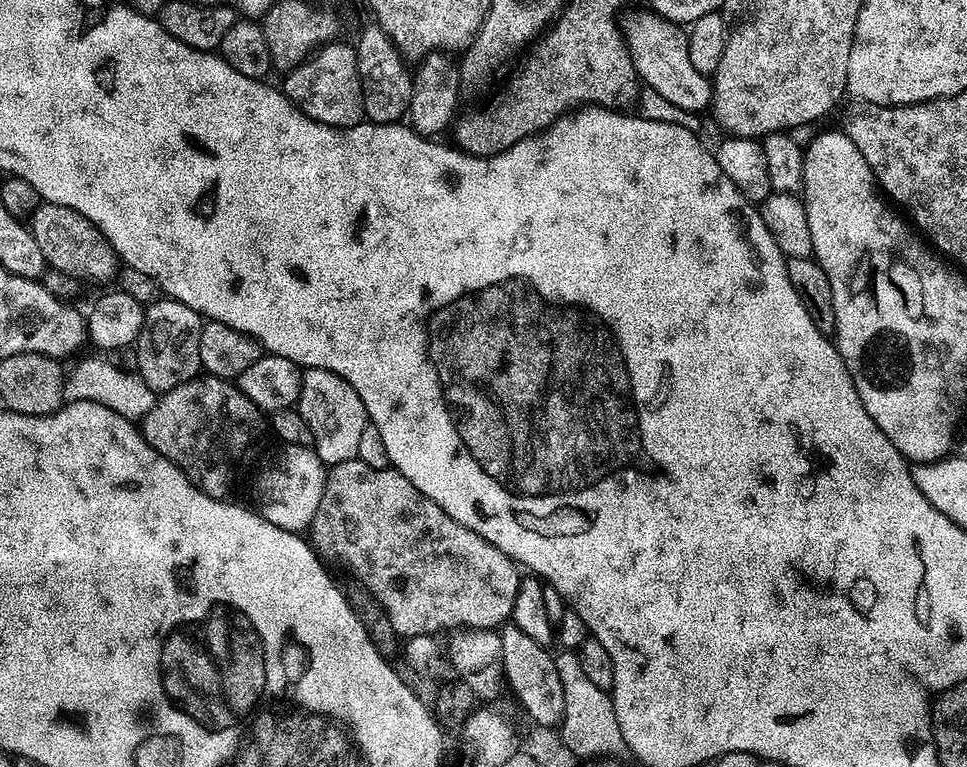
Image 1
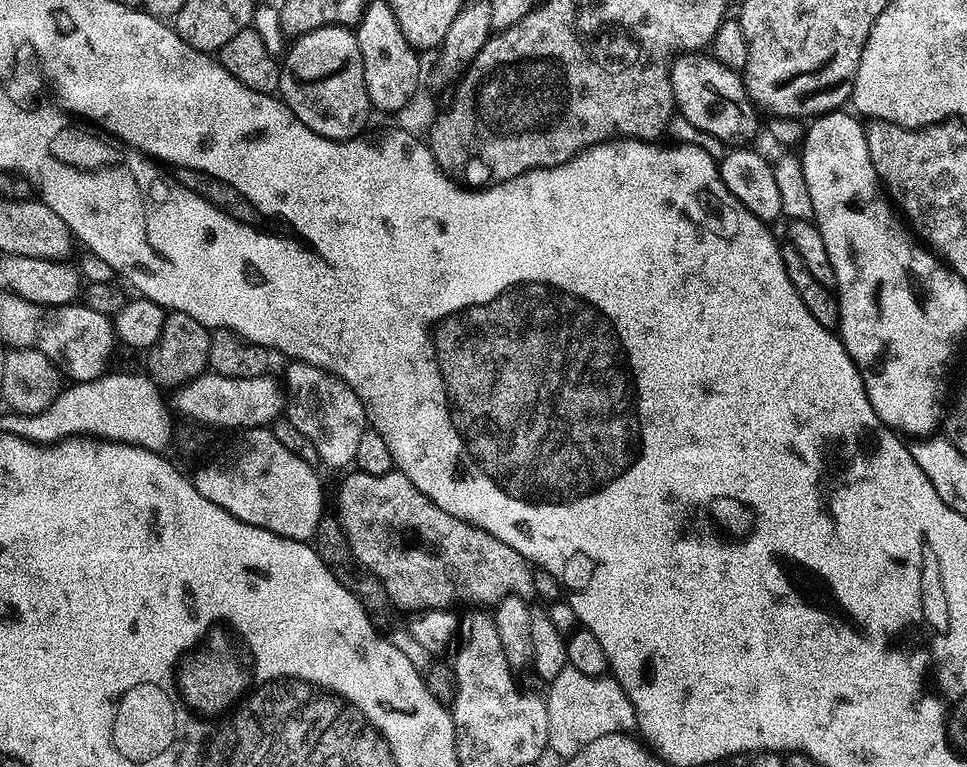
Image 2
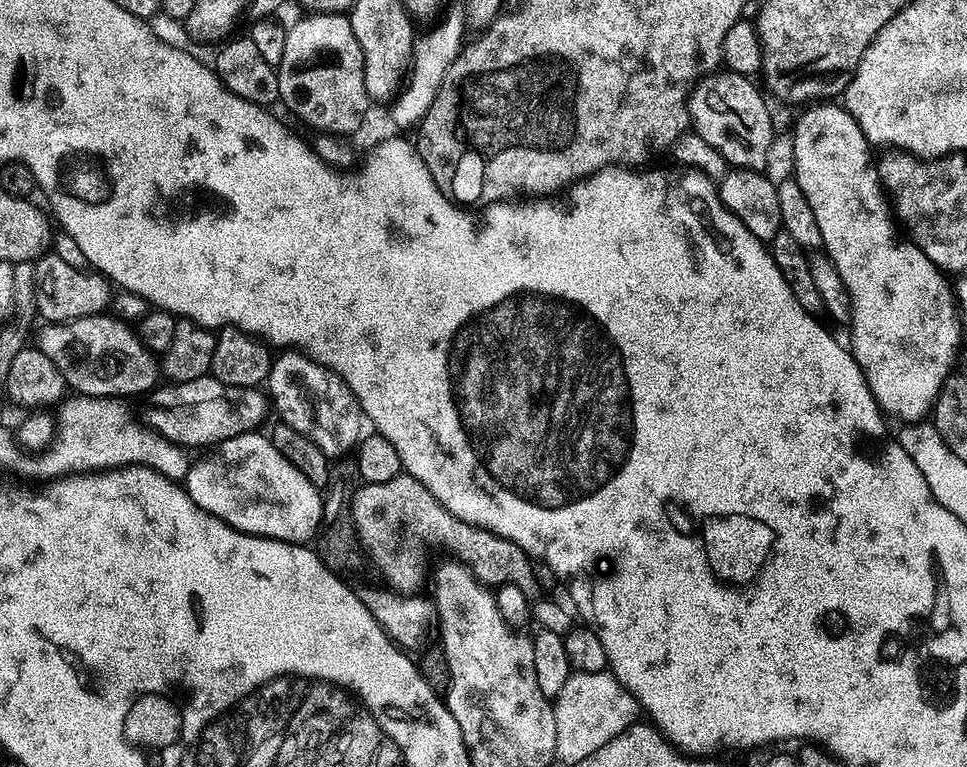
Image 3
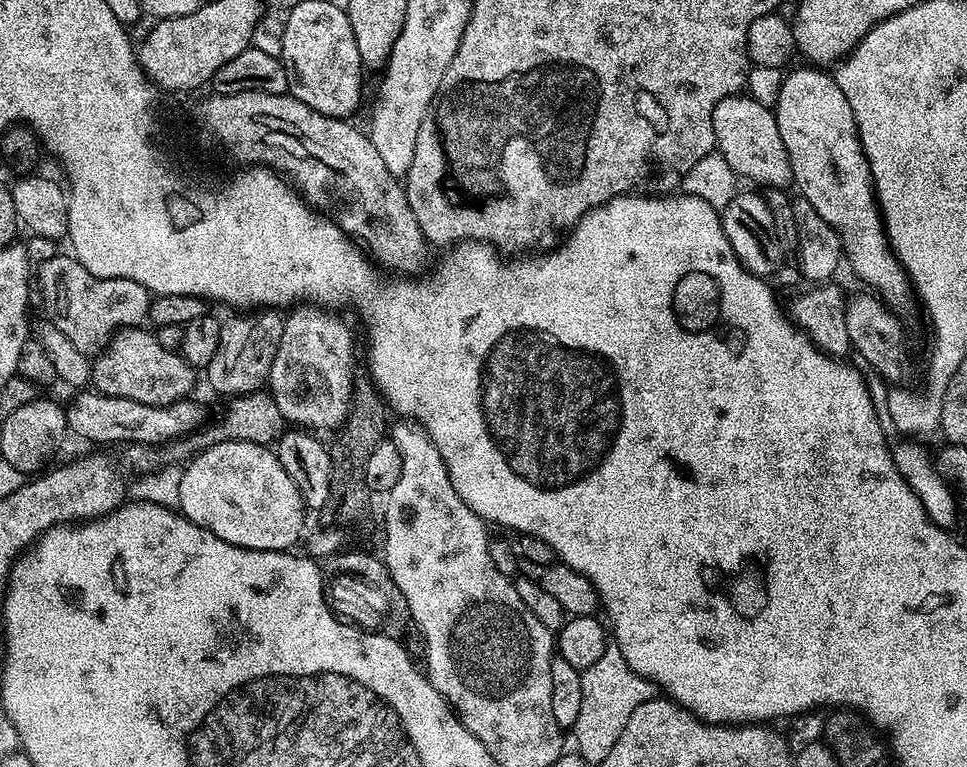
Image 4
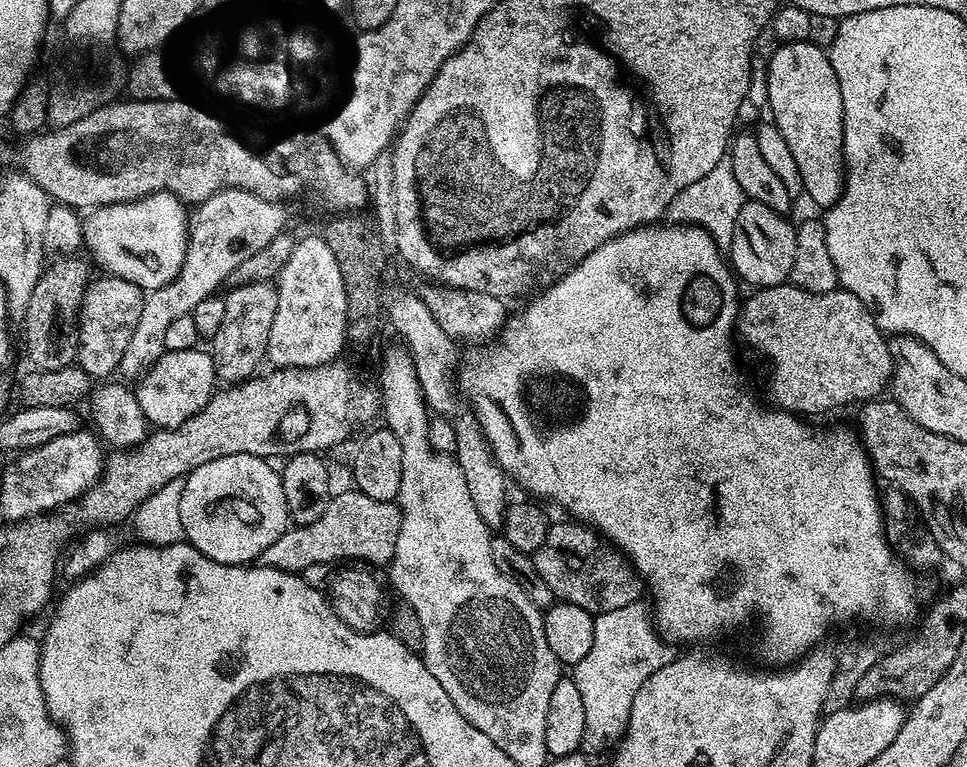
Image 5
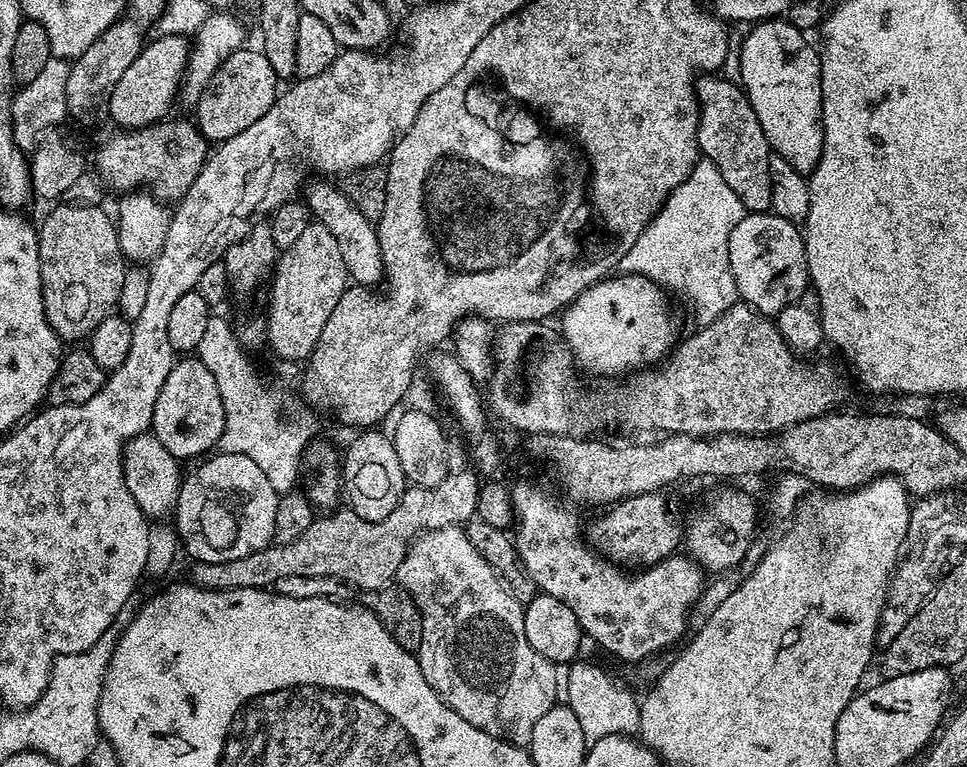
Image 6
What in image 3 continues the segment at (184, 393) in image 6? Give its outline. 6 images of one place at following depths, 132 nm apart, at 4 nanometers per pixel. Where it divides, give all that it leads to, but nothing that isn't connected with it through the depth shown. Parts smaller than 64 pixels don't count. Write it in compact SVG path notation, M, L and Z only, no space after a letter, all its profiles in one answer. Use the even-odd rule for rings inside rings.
M101 314L98 316L87 316L86 318L78 318L77 320L68 320L64 324L53 324L51 322L43 325L45 328L40 334L40 341L38 341L38 347L40 351L44 352L54 362L54 366L58 366L58 370L62 374L65 385L73 393L81 396L110 396L113 398L129 398L128 396L137 396L137 398L143 397L145 394L152 391L157 387L162 380L162 364L158 359L157 353L151 352L146 347L143 340L140 339L137 329L133 327L131 323L125 322L112 314Z

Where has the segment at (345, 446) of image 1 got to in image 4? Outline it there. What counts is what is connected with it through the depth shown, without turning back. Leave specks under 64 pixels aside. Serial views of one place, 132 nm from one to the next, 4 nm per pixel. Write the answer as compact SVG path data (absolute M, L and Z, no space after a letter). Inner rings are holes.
M301 302L284 316L282 340L266 388L289 425L304 430L336 430L348 416L354 375L352 332L336 316L335 311L312 302Z

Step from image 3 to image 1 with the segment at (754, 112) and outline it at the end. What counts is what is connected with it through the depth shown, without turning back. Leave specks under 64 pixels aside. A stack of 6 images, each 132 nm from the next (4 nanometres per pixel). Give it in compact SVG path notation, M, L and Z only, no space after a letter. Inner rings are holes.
M644 6L626 12L619 17L618 23L632 65L636 67L637 77L647 87L662 94L666 102L672 102L682 110L695 114L700 114L703 108L705 111L712 102L712 81L698 74L698 70L694 70L694 62L690 62L688 32L681 25L670 22Z

